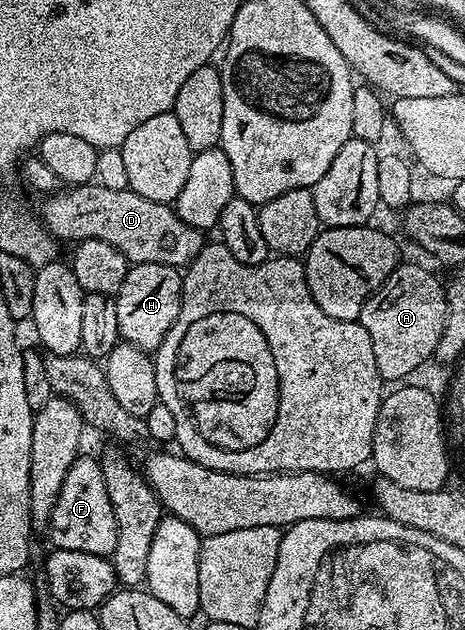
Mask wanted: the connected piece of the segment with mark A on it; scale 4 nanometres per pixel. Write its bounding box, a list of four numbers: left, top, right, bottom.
[360,262,448,381]

